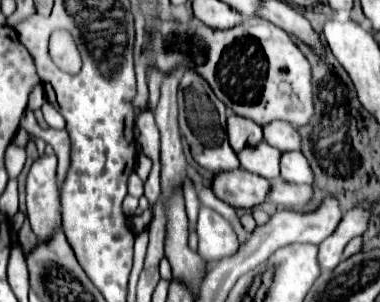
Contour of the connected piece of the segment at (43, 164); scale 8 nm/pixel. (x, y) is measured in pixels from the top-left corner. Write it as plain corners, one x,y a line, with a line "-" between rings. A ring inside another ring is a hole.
41,156
27,176
27,218
39,240
61,228
59,186
55,180
57,156

